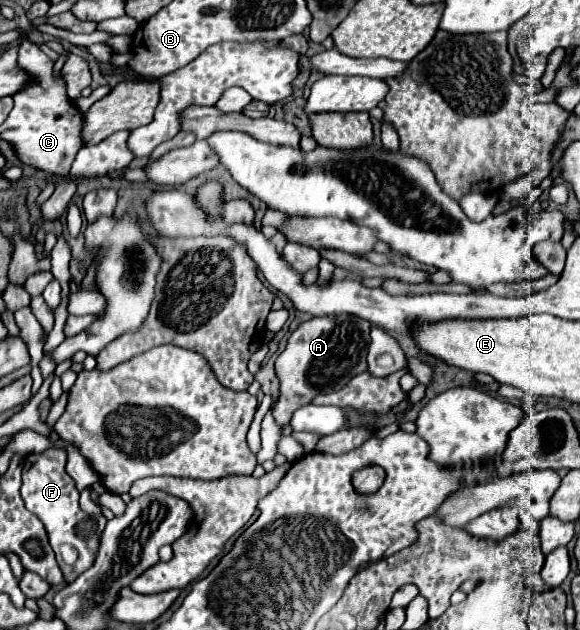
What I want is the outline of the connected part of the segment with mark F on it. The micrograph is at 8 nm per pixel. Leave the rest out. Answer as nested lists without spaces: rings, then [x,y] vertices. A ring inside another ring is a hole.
[[[50,448],[40,454],[28,454],[24,458],[20,492],[22,492],[26,508],[30,512],[34,512],[46,526],[48,540],[56,552],[64,580],[74,582],[78,578],[78,574],[86,572],[94,564],[98,548],[100,548],[100,534],[104,532],[108,520],[102,514],[86,514],[80,508],[80,502],[78,502],[80,492],[78,492],[74,480],[66,474],[66,452],[58,450],[58,448]],[[62,544],[70,544],[78,550],[78,560],[74,564],[66,564],[62,560],[62,554],[60,554]]]

